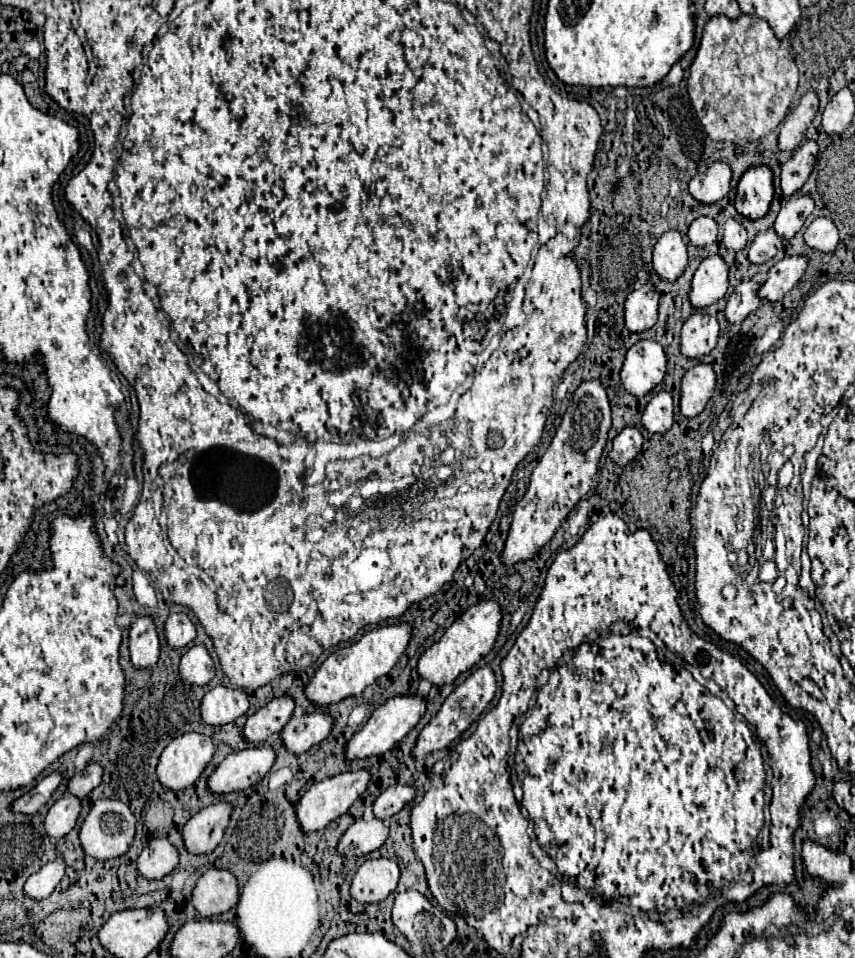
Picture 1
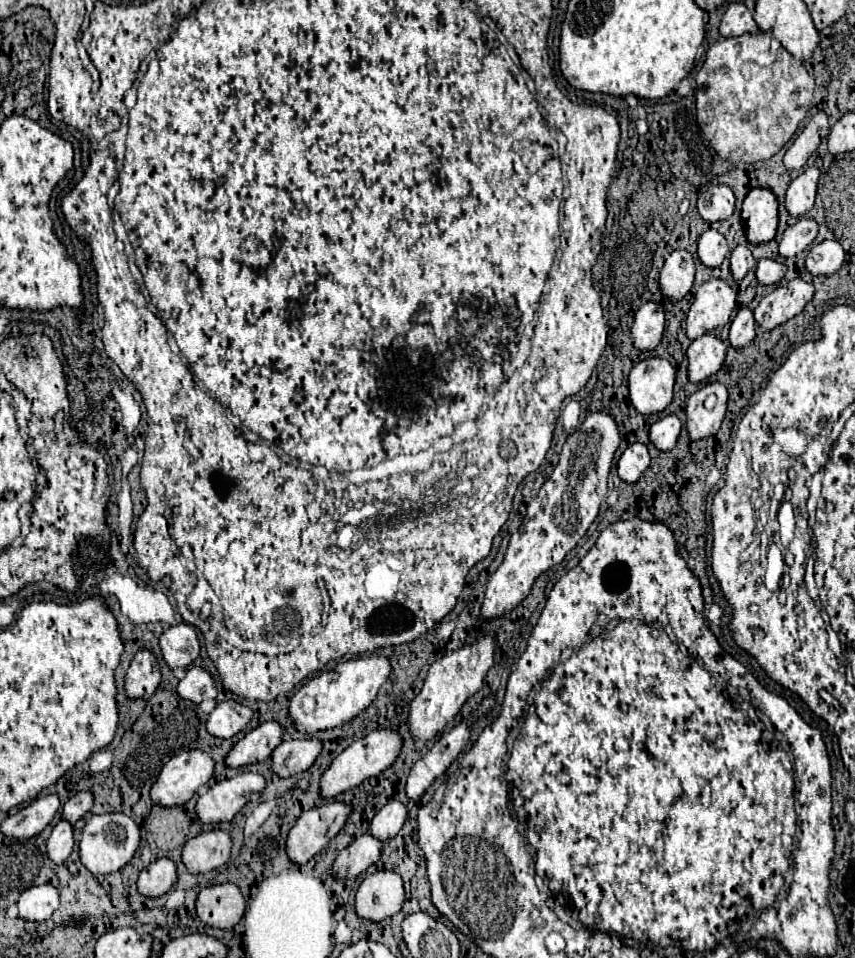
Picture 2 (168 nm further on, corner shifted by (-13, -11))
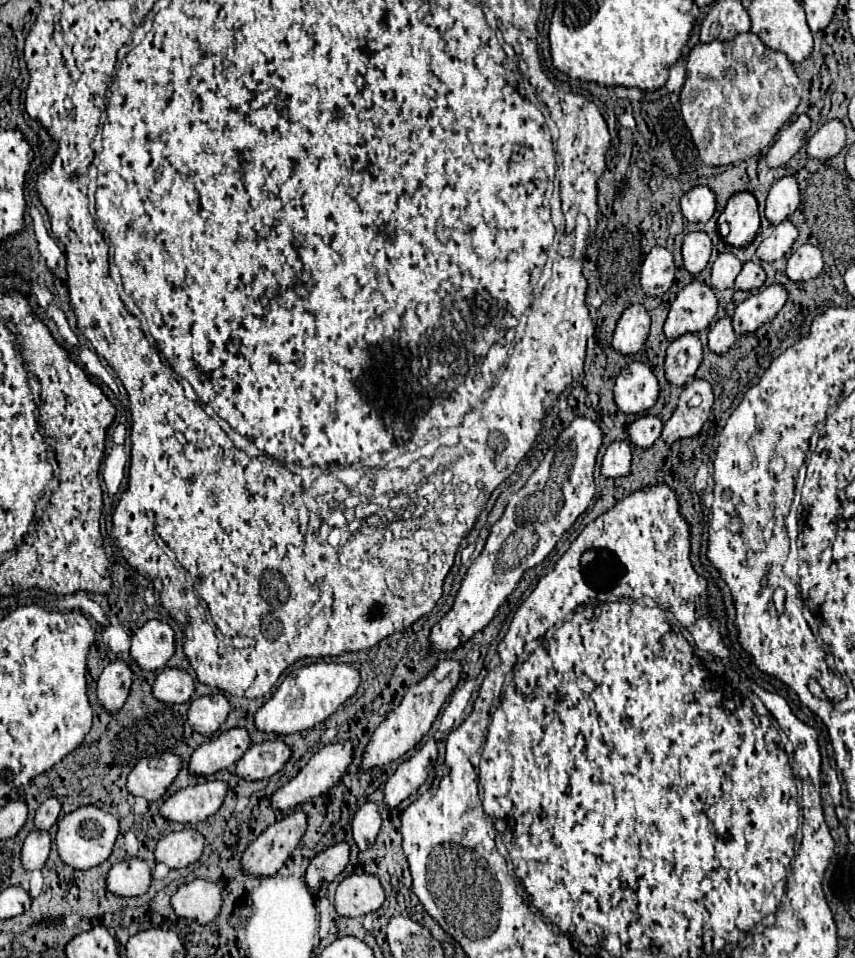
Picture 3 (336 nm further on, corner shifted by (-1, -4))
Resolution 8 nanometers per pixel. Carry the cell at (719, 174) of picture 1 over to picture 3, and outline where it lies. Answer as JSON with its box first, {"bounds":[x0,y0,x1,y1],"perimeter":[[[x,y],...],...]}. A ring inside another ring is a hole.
{"bounds":[681,187,715,223],"perimeter":[[[695,187],[681,197],[681,211],[689,223],[707,223],[715,213],[715,195],[709,187]]]}

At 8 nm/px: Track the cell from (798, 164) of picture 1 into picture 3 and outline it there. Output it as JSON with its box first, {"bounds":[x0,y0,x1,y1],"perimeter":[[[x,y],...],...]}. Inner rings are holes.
{"bounds":[765,177,801,225],"perimeter":[[[795,177],[779,179],[771,189],[765,203],[765,217],[771,225],[779,225],[785,221],[801,203],[801,193]]]}

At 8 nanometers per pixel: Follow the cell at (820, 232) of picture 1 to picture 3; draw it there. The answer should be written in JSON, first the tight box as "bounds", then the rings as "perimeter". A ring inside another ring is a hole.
{"bounds":[787,245,823,283],"perimeter":[[[801,245],[793,251],[793,255],[787,259],[787,277],[795,283],[811,281],[823,271],[823,259],[821,249],[813,245]]]}

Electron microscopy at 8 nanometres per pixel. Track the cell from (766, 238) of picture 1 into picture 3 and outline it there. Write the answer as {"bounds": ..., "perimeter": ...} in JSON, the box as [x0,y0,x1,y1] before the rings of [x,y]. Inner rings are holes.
{"bounds":[735,261,765,291],"perimeter":[[[749,261],[749,263],[743,265],[741,273],[737,275],[737,279],[735,279],[735,289],[753,291],[753,289],[759,289],[763,283],[765,283],[765,271],[763,271],[763,267]]]}

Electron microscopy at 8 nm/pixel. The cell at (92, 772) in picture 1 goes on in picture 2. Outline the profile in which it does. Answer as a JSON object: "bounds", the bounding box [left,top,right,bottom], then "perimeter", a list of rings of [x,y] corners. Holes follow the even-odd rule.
{"bounds":[63,792,93,824],"perimeter":[[[79,792],[65,802],[63,820],[75,824],[85,812],[91,810],[91,806],[93,806],[93,792]]]}

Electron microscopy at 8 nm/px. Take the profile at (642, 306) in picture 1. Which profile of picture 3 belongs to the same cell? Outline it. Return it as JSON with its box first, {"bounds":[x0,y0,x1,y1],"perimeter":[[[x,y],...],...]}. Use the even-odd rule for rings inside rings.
{"bounds":[611,305,649,355],"perimeter":[[[629,305],[617,321],[611,347],[621,355],[635,355],[647,341],[649,315],[643,305]]]}

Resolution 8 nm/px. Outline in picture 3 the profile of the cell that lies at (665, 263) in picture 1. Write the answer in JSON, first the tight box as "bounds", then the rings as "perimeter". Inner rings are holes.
{"bounds":[641,247,675,297],"perimeter":[[[653,247],[641,267],[641,287],[647,297],[659,297],[669,291],[675,279],[675,263],[671,251]]]}

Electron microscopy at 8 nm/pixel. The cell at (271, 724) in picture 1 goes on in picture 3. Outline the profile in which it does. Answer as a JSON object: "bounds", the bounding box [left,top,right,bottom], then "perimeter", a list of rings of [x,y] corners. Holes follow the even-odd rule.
{"bounds":[189,729,249,775],"perimeter":[[[229,729],[221,733],[217,739],[211,739],[199,745],[189,759],[191,775],[213,775],[221,769],[231,767],[241,759],[241,755],[249,747],[249,735],[245,729]]]}

